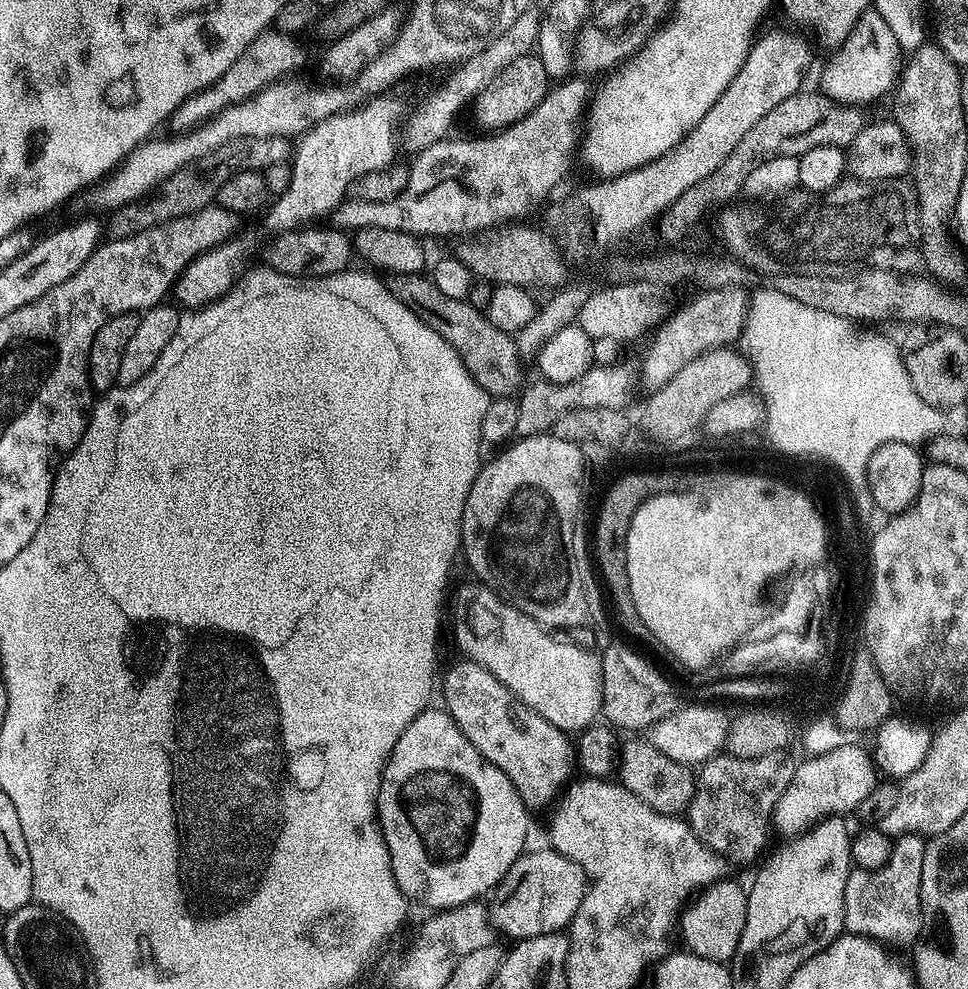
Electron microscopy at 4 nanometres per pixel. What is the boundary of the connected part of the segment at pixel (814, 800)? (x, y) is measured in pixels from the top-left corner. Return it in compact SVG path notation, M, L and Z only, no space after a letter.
M841 743L836 749L820 755L809 755L805 764L797 763L792 781L786 786L786 790L778 798L776 808L772 812L771 823L781 832L781 837L791 838L799 836L802 832L807 832L813 824L819 824L821 820L827 820L829 816L844 816L855 813L856 808L874 790L878 783L878 765L873 753L864 748L859 748L856 744Z

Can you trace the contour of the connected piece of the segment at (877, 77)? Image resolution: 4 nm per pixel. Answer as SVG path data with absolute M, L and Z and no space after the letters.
M875 10L864 12L854 30L850 30L848 37L833 52L836 53L829 58L818 84L819 91L829 99L841 106L865 106L893 91L902 64L902 51L893 31Z

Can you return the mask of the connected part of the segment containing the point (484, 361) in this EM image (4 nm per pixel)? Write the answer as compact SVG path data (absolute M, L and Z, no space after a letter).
M419 272L391 274L386 283L390 294L394 294L398 302L414 310L414 314L418 314L418 318L422 318L422 322L434 330L434 334L442 334L446 342L456 347L456 353L462 358L466 370L474 382L488 392L489 397L515 397L521 391L525 380L524 372L520 369L522 358L516 350L516 341L509 333L498 330L498 326L494 326L481 309L468 303L467 299L459 300L442 294L431 278Z

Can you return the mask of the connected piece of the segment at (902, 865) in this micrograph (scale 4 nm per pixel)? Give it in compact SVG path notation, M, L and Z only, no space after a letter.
M902 836L899 837L893 843L892 853L890 854L890 862L886 862L886 866L882 866L882 870L876 870L874 872L867 872L866 870L862 870L861 868L853 867L852 871L848 873L848 877L846 878L846 890L844 891L844 932L851 934L853 936L865 936L867 940L874 940L877 944L883 944L885 946L893 946L892 944L897 944L898 947L907 949L909 946L915 945L916 941L920 939L920 927L922 926L922 910L920 909L920 891L922 890L922 858L924 857L924 845L925 841L921 839L919 836Z

